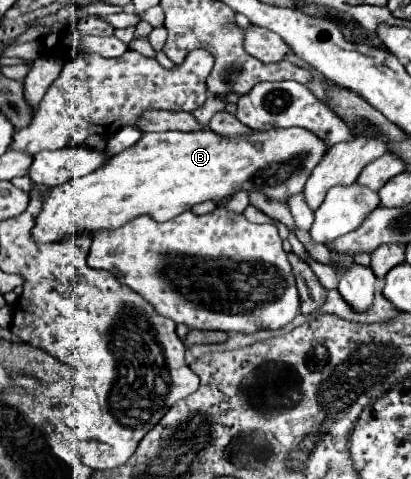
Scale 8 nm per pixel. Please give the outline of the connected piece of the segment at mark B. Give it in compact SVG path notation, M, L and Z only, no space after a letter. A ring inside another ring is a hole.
M302 128L252 132L244 138L222 138L212 130L146 132L134 146L112 156L98 170L44 192L32 240L48 244L78 234L94 236L100 230L116 230L142 214L166 222L198 202L220 200L238 190L258 190L268 198L286 202L288 196L304 190L312 168L326 150L322 140Z

